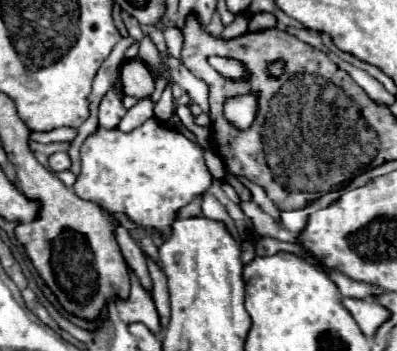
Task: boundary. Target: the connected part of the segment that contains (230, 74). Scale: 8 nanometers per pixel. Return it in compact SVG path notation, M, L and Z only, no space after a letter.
M210 56L208 62L214 70L218 70L218 72L220 72L224 78L228 78L228 80L238 82L238 80L246 80L246 78L250 78L250 72L246 70L246 66L244 66L240 60L236 60L236 58Z

